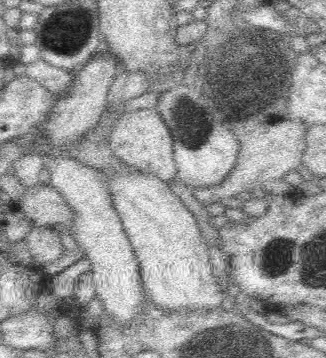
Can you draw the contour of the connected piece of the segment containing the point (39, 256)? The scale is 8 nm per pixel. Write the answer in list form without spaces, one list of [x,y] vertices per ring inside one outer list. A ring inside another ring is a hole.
[[[33,226],[24,240],[29,245],[27,256],[33,256],[37,266],[55,262],[62,255],[59,231],[51,227]]]

